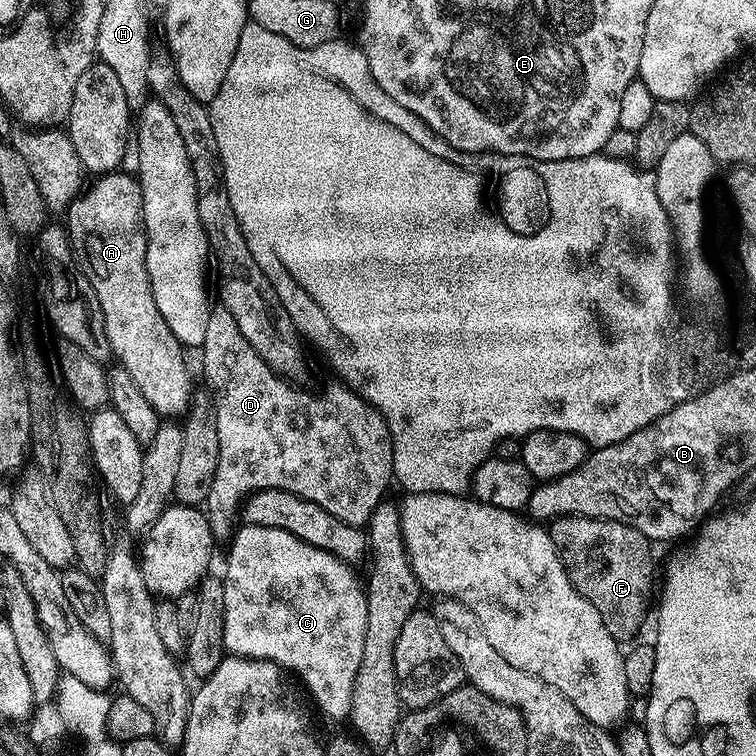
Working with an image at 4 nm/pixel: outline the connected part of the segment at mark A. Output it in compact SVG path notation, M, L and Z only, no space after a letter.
M121 170L101 175L99 178L93 180L96 181L93 184L91 181L66 209L66 215L68 215L66 227L68 230L68 242L72 246L72 255L80 271L84 273L85 278L90 282L90 286L94 286L94 294L98 294L98 306L102 306L102 318L106 322L106 338L108 339L108 344L112 347L112 356L115 359L120 359L117 360L119 367L129 371L130 378L134 378L134 382L138 382L138 386L142 390L142 395L150 401L150 406L154 406L156 412L159 412L166 418L176 418L176 415L179 417L181 414L187 413L194 391L194 385L192 385L192 376L188 373L188 364L184 361L186 349L183 344L178 342L178 338L174 338L170 326L166 326L166 318L162 318L162 310L158 310L158 302L154 302L154 290L150 286L150 274L146 270L148 239L146 238L146 230L144 229L144 203L142 202L140 181L135 175Z

